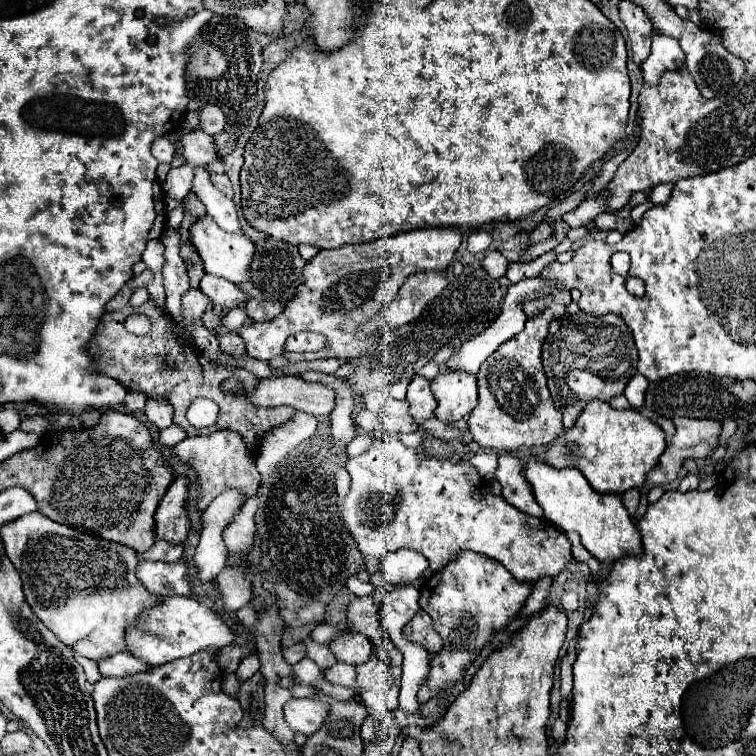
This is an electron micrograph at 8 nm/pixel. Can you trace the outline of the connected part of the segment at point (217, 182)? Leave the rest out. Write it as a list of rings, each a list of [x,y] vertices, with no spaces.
[[[211,174],[211,182],[215,188],[219,188],[225,196],[233,198],[233,188],[231,188],[231,182],[227,178],[227,174]]]

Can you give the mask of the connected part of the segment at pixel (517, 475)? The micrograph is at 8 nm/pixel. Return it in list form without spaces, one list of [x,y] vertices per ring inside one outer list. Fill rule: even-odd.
[[[510,453],[501,454],[498,459],[498,468],[495,472],[497,482],[503,486],[503,498],[513,504],[517,510],[531,514],[531,516],[543,516],[543,510],[539,508],[531,484],[523,476],[523,462],[520,458]]]

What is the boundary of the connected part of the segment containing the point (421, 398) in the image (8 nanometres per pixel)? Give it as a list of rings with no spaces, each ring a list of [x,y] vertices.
[[[413,376],[409,390],[407,390],[407,402],[409,402],[409,412],[415,418],[415,422],[419,424],[419,432],[423,432],[427,436],[427,430],[421,426],[425,420],[435,418],[435,408],[437,408],[437,400],[429,388],[429,380],[425,380],[423,376]]]

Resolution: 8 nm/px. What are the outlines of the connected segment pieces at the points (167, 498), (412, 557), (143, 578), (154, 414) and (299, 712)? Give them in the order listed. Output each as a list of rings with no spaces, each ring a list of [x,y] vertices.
[[[179,478],[169,486],[167,494],[163,496],[153,514],[157,538],[171,544],[183,544],[189,530],[185,498],[187,498],[187,478]]]
[[[403,548],[383,556],[378,568],[389,584],[408,585],[427,570],[427,558],[421,552]]]
[[[141,560],[137,564],[137,580],[147,588],[149,594],[165,596],[165,594],[181,594],[189,596],[189,580],[187,580],[187,566],[185,562],[151,562]]]
[[[147,400],[145,416],[157,426],[157,430],[165,430],[173,424],[173,408],[167,400]]]
[[[291,698],[283,706],[283,716],[293,732],[313,734],[327,716],[327,704],[311,698]]]

